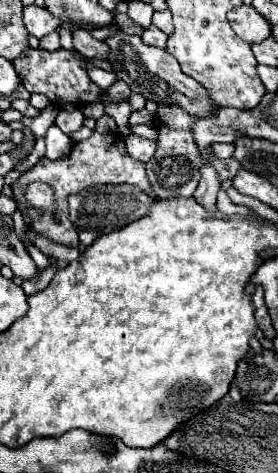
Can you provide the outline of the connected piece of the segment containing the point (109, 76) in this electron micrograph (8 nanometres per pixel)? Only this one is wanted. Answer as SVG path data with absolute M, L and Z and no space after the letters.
M87 61L87 71L89 71L89 77L103 89L109 89L113 83L117 83L117 75L111 73L111 71L103 71L103 69L97 69L93 67L89 61Z

